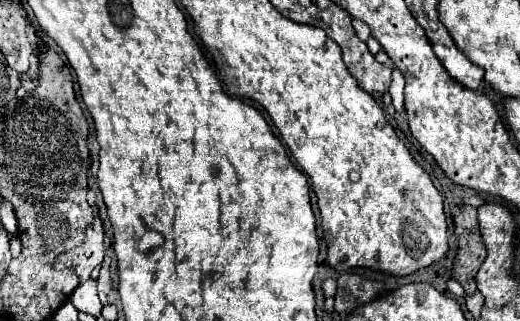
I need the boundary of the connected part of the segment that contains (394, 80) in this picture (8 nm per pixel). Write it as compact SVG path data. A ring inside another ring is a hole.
M393 68L389 94L391 94L393 106L397 108L397 112L399 112L401 116L405 116L405 106L403 106L403 88L405 88L405 78L403 78L403 74L401 74L397 68Z

